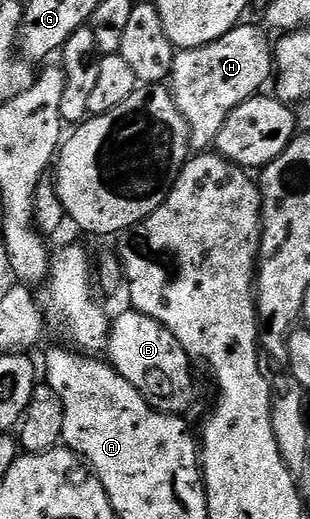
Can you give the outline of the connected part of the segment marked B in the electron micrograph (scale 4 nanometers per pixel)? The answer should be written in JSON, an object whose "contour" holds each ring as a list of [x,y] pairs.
{"contour":[[[125,309],[120,316],[111,320],[108,328],[107,362],[134,389],[142,393],[145,401],[156,411],[166,415],[183,416],[184,411],[192,407],[192,371],[188,368],[190,356],[184,346],[154,317],[146,317],[142,313]]]}

